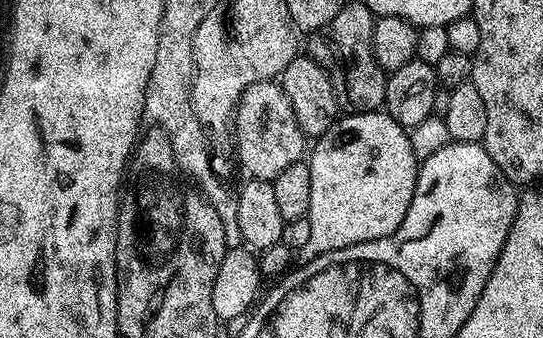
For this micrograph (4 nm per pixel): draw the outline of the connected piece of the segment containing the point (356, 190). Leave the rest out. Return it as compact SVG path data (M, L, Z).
M385 112L370 114L348 113L340 117L325 133L318 135L319 142L309 154L311 179L313 185L309 191L309 244L307 250L312 255L333 252L349 248L353 244L365 244L373 240L387 238L405 220L413 192L417 188L420 159L415 159L415 150L411 147L408 131L397 120Z

